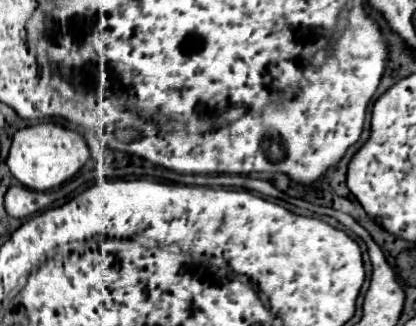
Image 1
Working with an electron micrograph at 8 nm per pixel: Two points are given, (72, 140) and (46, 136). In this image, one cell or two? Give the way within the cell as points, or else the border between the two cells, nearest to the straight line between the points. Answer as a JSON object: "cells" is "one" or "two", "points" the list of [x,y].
{"cells":"one","points":[[46,137]]}

